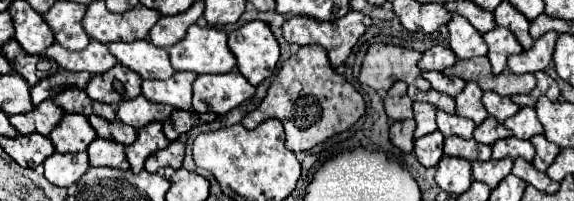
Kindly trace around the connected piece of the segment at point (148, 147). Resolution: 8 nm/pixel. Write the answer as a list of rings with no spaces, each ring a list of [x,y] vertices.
[[[160,122],[146,124],[142,130],[138,130],[136,142],[126,146],[126,160],[130,162],[130,170],[138,174],[144,168],[144,160],[150,154],[154,154],[156,150],[166,148],[168,144],[170,142],[166,140],[166,136],[162,132],[162,124]]]

